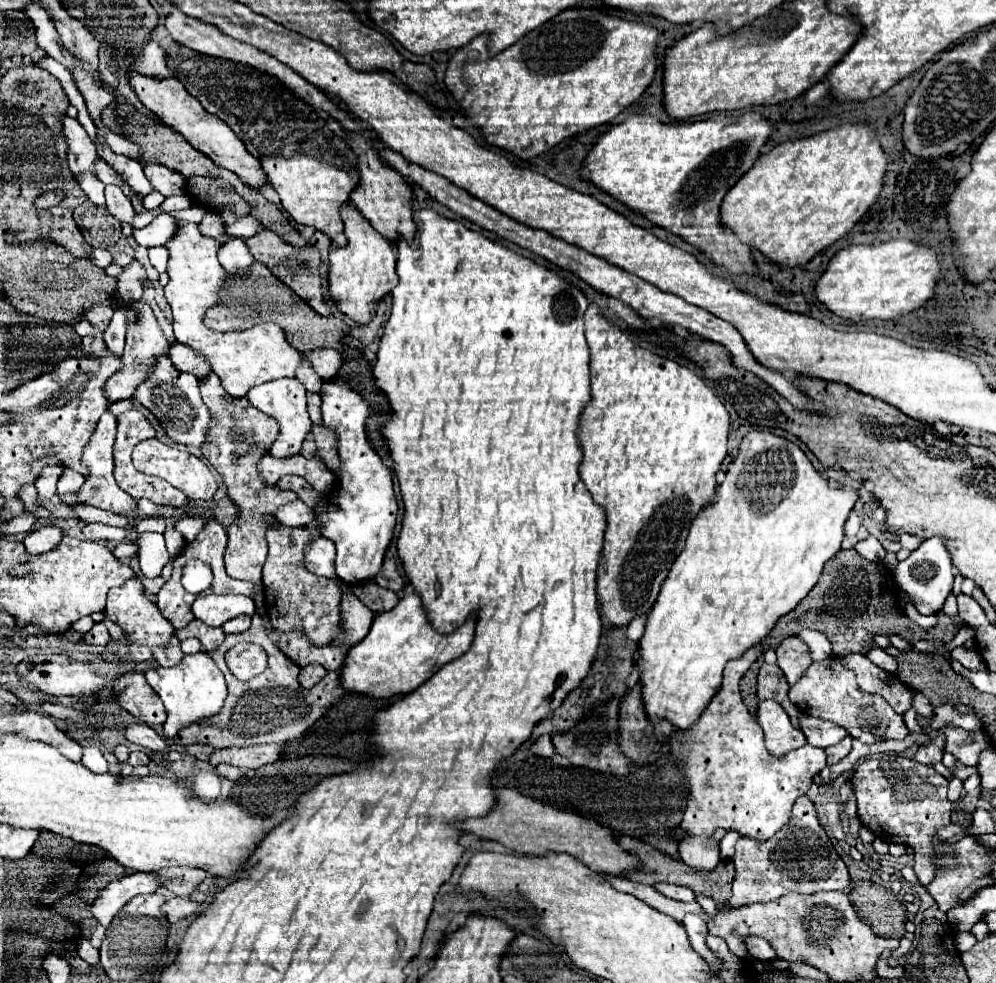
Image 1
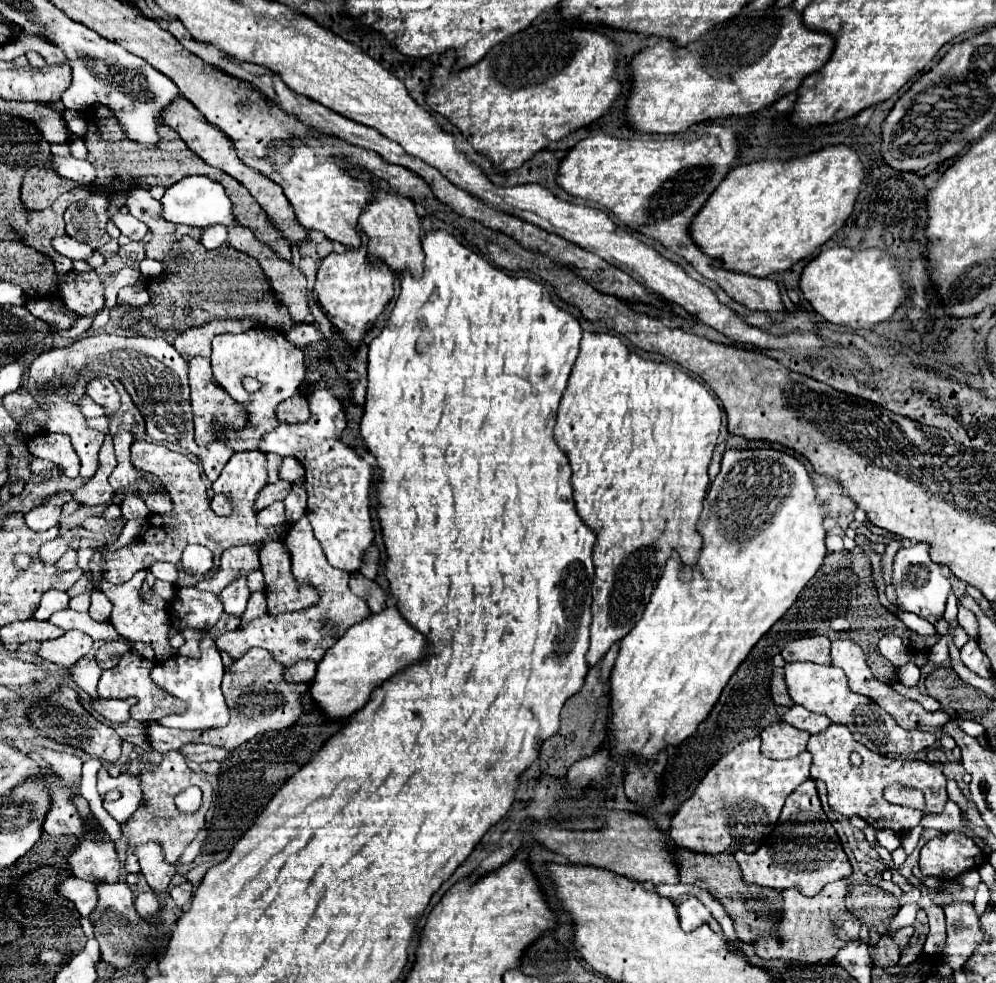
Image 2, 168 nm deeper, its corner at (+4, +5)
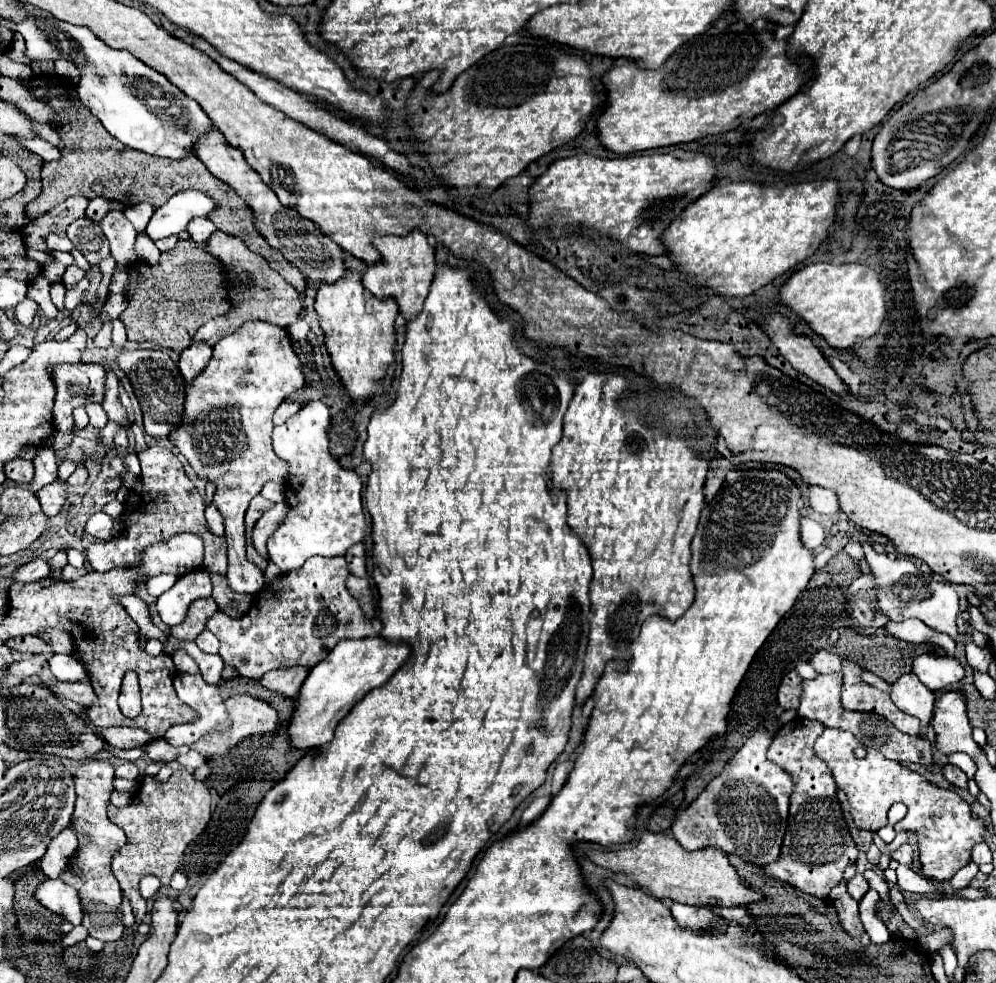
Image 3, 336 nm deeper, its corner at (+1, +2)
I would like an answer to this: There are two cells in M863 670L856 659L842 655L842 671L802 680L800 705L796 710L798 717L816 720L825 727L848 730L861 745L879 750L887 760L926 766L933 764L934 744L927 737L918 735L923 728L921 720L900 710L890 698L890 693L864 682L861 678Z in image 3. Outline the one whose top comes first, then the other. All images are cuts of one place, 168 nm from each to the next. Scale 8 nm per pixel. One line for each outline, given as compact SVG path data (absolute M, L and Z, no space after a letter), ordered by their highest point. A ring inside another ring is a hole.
M842 655L842 673L844 675L841 704L843 707L847 710L874 712L885 716L891 724L901 730L901 733L918 736L923 728L921 720L900 710L890 698L890 693L883 692L864 682L861 678L863 670L856 659Z
M842 671L833 674L818 674L816 678L802 680L802 691L800 697L800 705L796 710L798 717L807 720L816 720L830 728L840 728L851 732L853 736L863 746L875 748L879 750L887 760L894 760L894 762L913 762L918 765L931 765L934 744L922 736L909 736L901 733L885 716L880 716L874 712L859 712L854 710L847 710L841 704L841 691L843 686Z

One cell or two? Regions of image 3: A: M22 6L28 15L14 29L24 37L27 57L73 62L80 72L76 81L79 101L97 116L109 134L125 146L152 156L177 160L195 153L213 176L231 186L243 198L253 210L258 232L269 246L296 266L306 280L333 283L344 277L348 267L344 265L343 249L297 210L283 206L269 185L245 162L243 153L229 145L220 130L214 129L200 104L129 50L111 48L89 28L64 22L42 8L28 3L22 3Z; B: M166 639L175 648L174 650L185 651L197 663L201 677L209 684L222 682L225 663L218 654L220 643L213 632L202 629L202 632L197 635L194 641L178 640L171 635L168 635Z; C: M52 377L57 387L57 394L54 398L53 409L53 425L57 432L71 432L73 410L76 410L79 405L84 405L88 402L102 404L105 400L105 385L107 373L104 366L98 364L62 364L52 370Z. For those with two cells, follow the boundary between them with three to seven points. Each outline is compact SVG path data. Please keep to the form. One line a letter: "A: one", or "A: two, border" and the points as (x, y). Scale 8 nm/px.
A: two, border (214, 129), (203, 132), (194, 141), (192, 145), (193, 152)
B: two, border (195, 641), (203, 651), (217, 654)
C: one

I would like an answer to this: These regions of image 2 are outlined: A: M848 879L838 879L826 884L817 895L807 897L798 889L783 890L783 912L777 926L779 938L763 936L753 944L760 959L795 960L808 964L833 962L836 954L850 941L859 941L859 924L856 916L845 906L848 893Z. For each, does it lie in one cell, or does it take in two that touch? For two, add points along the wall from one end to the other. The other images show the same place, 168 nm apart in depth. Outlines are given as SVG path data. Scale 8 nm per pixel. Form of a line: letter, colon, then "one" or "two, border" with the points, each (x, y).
A: one

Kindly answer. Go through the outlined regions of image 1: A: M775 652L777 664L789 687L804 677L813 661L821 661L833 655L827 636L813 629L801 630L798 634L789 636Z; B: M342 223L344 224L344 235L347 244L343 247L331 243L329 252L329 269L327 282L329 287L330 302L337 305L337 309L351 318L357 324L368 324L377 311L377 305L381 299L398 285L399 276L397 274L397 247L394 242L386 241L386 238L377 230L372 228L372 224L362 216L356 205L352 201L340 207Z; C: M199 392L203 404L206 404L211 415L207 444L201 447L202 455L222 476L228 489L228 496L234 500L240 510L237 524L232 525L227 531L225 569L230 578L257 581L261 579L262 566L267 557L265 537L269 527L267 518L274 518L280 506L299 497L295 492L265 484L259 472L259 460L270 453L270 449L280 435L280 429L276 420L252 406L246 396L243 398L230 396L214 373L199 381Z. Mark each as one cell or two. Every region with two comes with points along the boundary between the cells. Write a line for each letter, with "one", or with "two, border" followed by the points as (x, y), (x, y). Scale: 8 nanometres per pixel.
A: two, border (794, 635), (807, 646), (810, 657), (813, 660)
B: one
C: one

